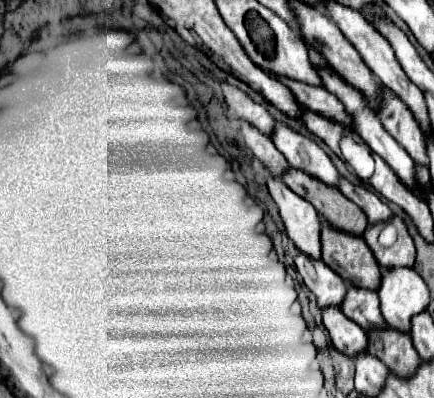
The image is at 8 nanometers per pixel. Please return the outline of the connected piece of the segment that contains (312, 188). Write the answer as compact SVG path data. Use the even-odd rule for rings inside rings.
M289 169L285 185L289 185L293 193L307 199L333 229L363 237L367 229L365 213L361 213L353 201L343 197L339 189L329 189L329 185L321 185L321 181L313 181L313 177L305 177L305 173L297 173L295 169Z

